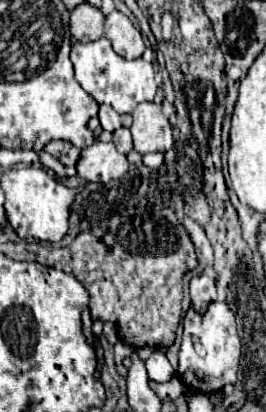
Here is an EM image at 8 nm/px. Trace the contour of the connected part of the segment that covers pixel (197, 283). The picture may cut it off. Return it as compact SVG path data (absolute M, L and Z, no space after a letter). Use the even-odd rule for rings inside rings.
M201 273L191 279L189 285L191 291L191 307L197 309L197 313L205 313L207 305L217 299L217 287L213 273Z

